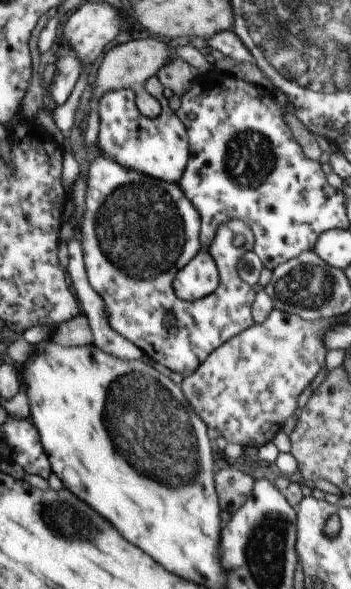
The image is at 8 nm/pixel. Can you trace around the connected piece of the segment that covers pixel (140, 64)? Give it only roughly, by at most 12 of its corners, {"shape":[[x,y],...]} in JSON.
{"shape":[[153,37],[115,45],[93,81],[84,146],[96,144],[97,99],[111,89],[137,91],[145,117],[161,106],[144,84],[171,59]]}

